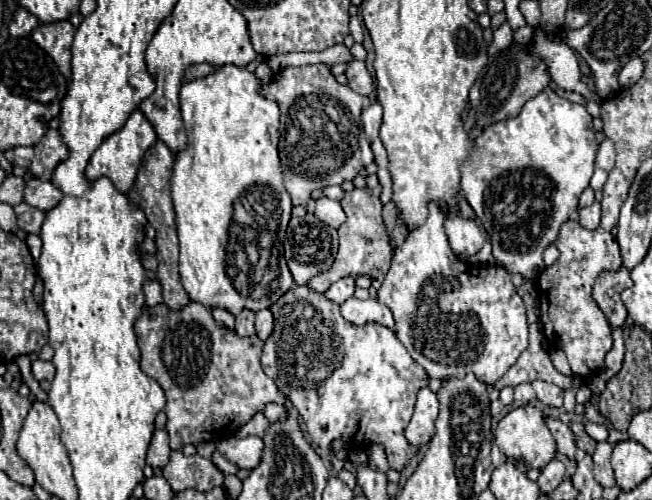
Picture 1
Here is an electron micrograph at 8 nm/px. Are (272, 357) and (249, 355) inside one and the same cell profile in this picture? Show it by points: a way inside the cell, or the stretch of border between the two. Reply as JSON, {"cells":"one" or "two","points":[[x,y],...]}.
{"cells":"two","points":[[263,343],[263,352],[260,358],[263,371],[267,377],[275,381],[279,391],[285,395],[287,403]]}

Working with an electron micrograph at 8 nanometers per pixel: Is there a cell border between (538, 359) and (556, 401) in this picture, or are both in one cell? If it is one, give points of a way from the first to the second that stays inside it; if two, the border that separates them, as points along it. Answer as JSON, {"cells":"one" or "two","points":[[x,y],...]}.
{"cells":"two","points":[[531,383],[536,380],[548,381],[551,383],[555,383],[555,385],[558,385],[559,387],[561,387],[561,389],[564,390]]}

